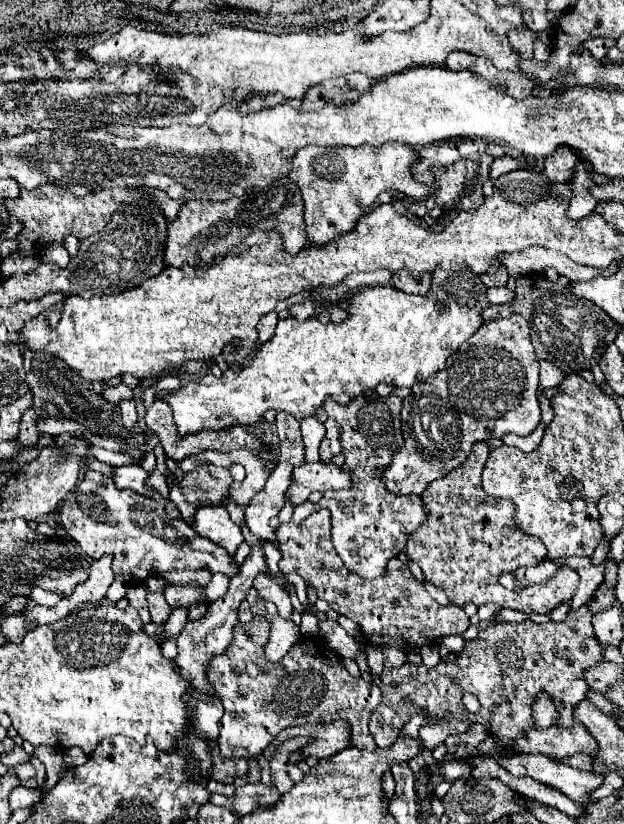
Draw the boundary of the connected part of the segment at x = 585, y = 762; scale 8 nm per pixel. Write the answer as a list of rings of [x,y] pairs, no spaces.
[[[578,753],[578,755],[572,755],[572,757],[566,757],[562,759],[566,765],[572,765],[572,767],[580,767],[584,771],[592,771],[592,757],[586,755],[586,753]]]

